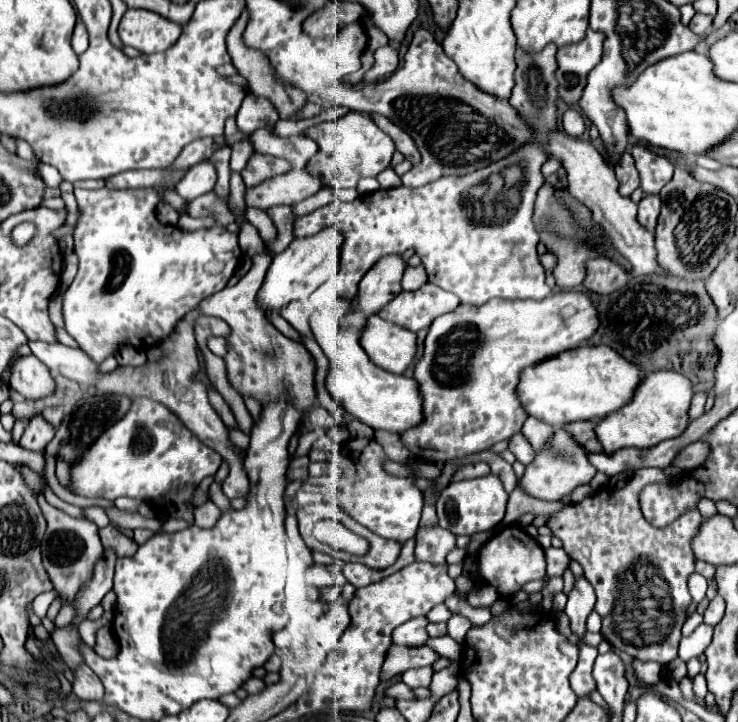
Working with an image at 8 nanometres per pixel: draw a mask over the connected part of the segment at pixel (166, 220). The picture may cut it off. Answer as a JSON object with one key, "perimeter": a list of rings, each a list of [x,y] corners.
{"perimeter":[[[160,202],[160,204],[158,204],[156,216],[158,216],[158,220],[160,220],[162,224],[172,224],[172,226],[176,226],[176,222],[178,222],[178,218],[180,218],[180,214],[178,214],[168,202]]]}

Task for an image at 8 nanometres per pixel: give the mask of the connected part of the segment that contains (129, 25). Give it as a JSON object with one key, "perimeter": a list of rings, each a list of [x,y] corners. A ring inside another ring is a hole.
{"perimeter":[[[128,10],[118,26],[120,40],[142,54],[168,50],[182,34],[182,26],[150,10]]]}

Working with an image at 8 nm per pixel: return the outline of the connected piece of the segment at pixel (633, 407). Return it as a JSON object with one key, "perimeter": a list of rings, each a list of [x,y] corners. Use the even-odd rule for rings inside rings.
{"perimeter":[[[658,370],[646,374],[640,388],[636,390],[630,404],[612,412],[596,426],[596,436],[604,446],[604,452],[610,454],[618,448],[652,448],[664,440],[680,436],[690,422],[688,408],[692,402],[692,382],[674,370]]]}

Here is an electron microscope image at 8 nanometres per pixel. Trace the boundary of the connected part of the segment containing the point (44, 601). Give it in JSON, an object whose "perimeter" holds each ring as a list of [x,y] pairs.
{"perimeter":[[[50,590],[50,592],[40,594],[40,596],[32,602],[34,612],[36,612],[40,618],[44,618],[44,616],[46,616],[46,612],[48,612],[48,608],[50,608],[50,604],[54,602],[54,598],[56,598],[56,596],[58,596],[58,592],[56,592],[56,590]]]}

